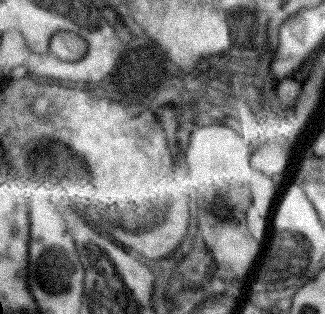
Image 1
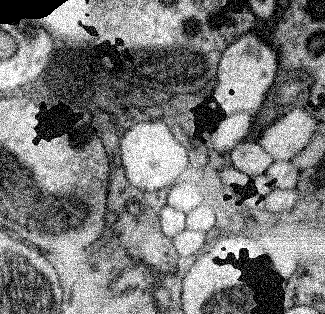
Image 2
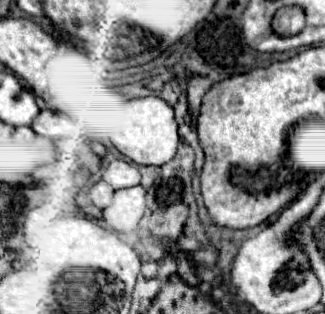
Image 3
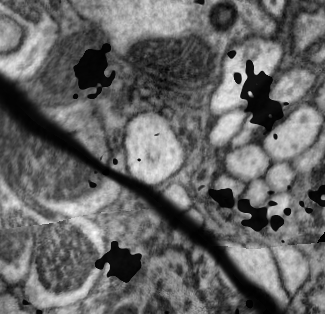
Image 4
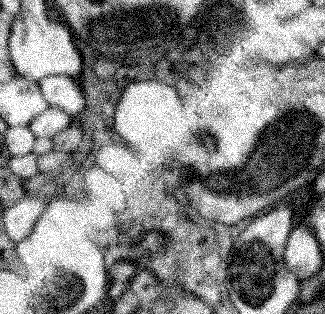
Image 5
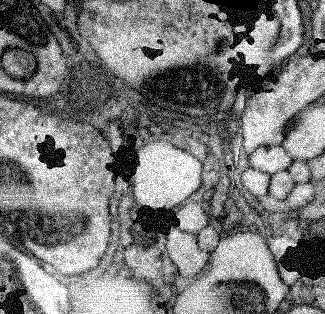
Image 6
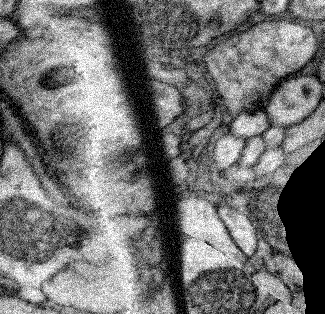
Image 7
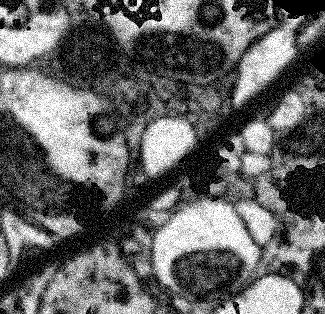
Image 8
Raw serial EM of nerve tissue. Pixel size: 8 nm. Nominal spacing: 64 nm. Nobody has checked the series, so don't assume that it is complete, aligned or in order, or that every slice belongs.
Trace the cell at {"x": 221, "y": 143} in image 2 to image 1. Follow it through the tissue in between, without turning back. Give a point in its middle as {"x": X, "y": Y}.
{"x": 287, "y": 93}

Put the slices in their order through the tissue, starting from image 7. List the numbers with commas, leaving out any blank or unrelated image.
7, 3, 6, 1, 4, 2, 8, 5

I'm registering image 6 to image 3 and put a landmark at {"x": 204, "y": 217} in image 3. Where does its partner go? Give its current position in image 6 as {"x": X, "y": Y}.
{"x": 113, "y": 264}

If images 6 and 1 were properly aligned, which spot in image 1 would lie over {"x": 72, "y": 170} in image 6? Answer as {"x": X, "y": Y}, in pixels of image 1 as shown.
{"x": 132, "y": 155}

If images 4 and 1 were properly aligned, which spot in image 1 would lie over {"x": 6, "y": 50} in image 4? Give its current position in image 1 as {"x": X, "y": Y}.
{"x": 66, "y": 55}

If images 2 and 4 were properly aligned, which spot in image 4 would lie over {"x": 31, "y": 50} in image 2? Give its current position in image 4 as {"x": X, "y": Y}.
{"x": 31, "y": 36}

